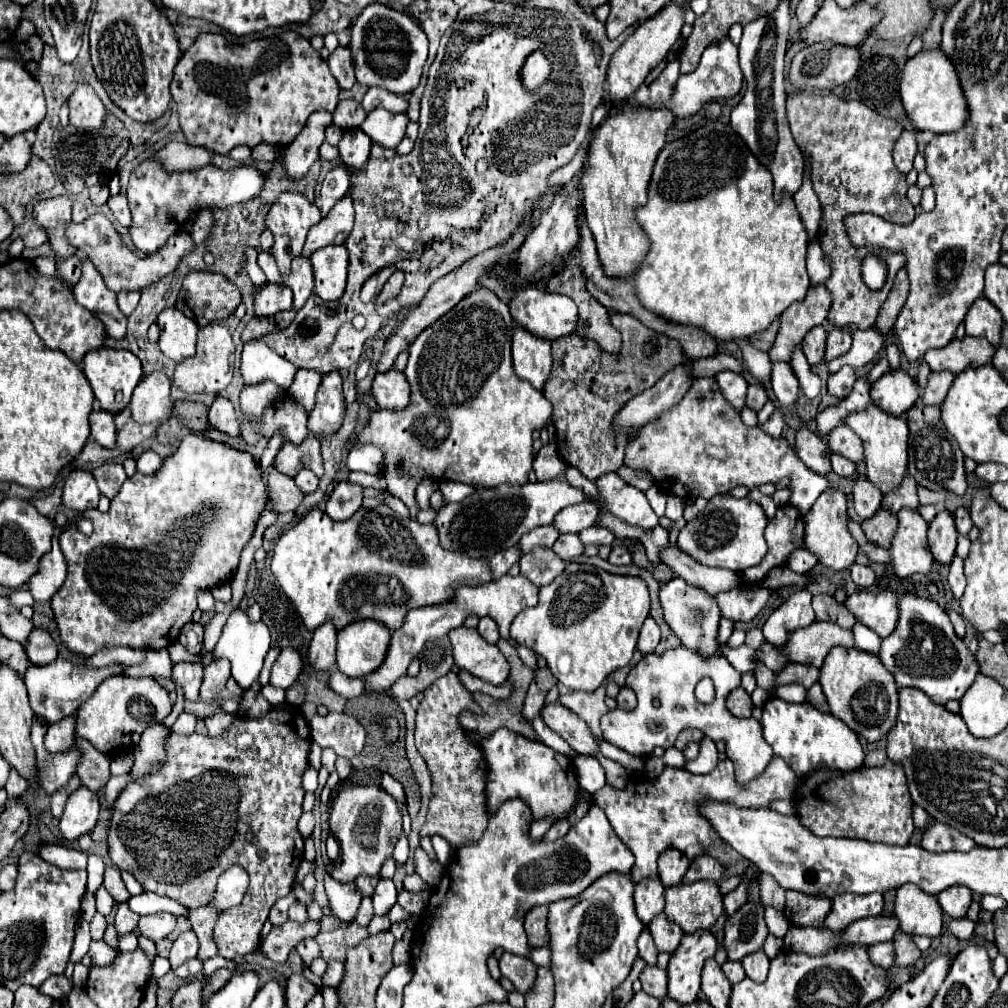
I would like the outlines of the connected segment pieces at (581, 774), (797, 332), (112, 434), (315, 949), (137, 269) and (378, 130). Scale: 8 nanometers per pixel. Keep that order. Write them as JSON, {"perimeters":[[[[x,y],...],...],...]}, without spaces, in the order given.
{"perimeters":[[[[576,755],[574,765],[576,765],[576,777],[578,777],[580,787],[586,789],[590,795],[594,795],[606,785],[606,773],[594,757]]],[[[810,285],[806,297],[798,303],[792,303],[780,315],[778,335],[774,347],[768,351],[772,363],[792,363],[792,353],[802,345],[804,335],[812,327],[822,325],[822,321],[826,319],[830,301],[830,293],[824,285]]],[[[92,411],[90,413],[90,429],[96,443],[102,447],[114,447],[116,443],[116,427],[114,427],[114,415],[106,411]]],[[[304,939],[302,943],[296,945],[296,951],[300,953],[300,957],[302,957],[302,961],[304,961],[306,967],[310,967],[312,961],[316,961],[318,957],[322,957],[320,947],[318,947],[318,943],[314,939]]],[[[90,215],[86,221],[82,223],[66,223],[64,227],[64,233],[66,233],[66,239],[72,247],[84,251],[92,263],[96,265],[96,269],[102,273],[106,285],[114,291],[114,293],[120,293],[120,291],[144,291],[146,287],[150,287],[152,283],[156,283],[158,279],[166,277],[168,273],[174,273],[178,263],[182,261],[182,257],[190,255],[190,251],[194,249],[194,241],[190,239],[190,235],[186,231],[178,231],[174,233],[166,243],[166,247],[162,247],[162,251],[150,255],[150,257],[138,257],[134,255],[126,243],[122,241],[120,233],[114,229],[114,225],[110,223],[110,219],[106,215]]],[[[374,109],[366,121],[360,125],[360,129],[376,143],[382,143],[390,149],[394,149],[406,131],[406,123],[408,123],[408,115],[392,115],[390,111],[384,109]]]]}

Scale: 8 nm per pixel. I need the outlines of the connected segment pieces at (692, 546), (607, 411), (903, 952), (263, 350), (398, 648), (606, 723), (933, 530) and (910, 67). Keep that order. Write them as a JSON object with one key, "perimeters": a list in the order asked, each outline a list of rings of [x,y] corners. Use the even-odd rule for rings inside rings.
{"perimeters":[[[[716,495],[714,499],[710,499],[706,511],[700,517],[696,517],[684,529],[680,529],[678,547],[682,547],[682,551],[694,557],[698,563],[742,573],[748,567],[758,565],[768,553],[768,545],[764,539],[766,525],[768,517],[756,501]]],[[[618,313],[618,321],[634,321],[634,329],[622,329],[622,351],[618,353],[618,355],[610,355],[610,353],[604,353],[596,343],[592,343],[590,339],[586,341],[586,339],[582,339],[582,337],[578,337],[576,333],[570,333],[570,335],[566,335],[566,337],[560,337],[560,339],[556,339],[554,343],[552,343],[552,359],[554,359],[554,367],[552,367],[552,373],[550,373],[550,377],[548,377],[548,381],[546,381],[546,385],[544,385],[544,395],[546,395],[546,399],[552,403],[552,407],[554,407],[554,411],[552,411],[552,417],[550,417],[550,421],[552,421],[552,425],[556,427],[556,445],[558,445],[558,453],[560,453],[560,457],[568,463],[568,465],[572,465],[572,467],[576,467],[584,477],[588,477],[590,481],[596,481],[600,475],[604,475],[604,473],[610,473],[610,471],[616,471],[620,465],[622,465],[622,459],[624,459],[624,449],[626,449],[626,443],[628,443],[628,439],[632,439],[632,437],[628,437],[628,435],[612,435],[612,431],[610,431],[610,423],[612,423],[612,417],[616,415],[616,411],[622,407],[622,403],[626,403],[626,401],[630,401],[634,395],[638,395],[638,393],[642,393],[642,391],[646,391],[646,389],[650,389],[662,375],[666,375],[670,369],[674,369],[676,365],[680,365],[682,361],[684,361],[684,353],[682,353],[682,347],[680,347],[680,343],[676,341],[676,339],[670,339],[670,337],[666,337],[666,335],[662,335],[662,333],[656,333],[656,331],[652,331],[650,327],[646,327],[646,325],[642,325],[640,323],[640,319],[634,319],[634,315],[626,315],[626,313]]],[[[898,931],[898,935],[894,935],[892,943],[894,943],[894,965],[908,967],[908,965],[914,965],[922,957],[918,947],[912,943],[912,937],[904,935],[902,931]]],[[[254,339],[244,345],[242,351],[242,379],[246,385],[258,385],[272,381],[282,389],[288,389],[294,379],[296,367],[272,351],[264,341]]],[[[504,575],[498,581],[484,583],[478,587],[458,587],[454,597],[442,605],[430,605],[430,607],[420,607],[420,609],[408,611],[406,623],[398,631],[392,633],[392,639],[390,639],[390,645],[388,645],[388,651],[386,651],[382,665],[364,677],[364,681],[366,681],[364,693],[372,695],[372,693],[388,691],[394,685],[394,681],[398,681],[400,677],[404,677],[408,673],[410,663],[422,653],[422,647],[430,639],[440,639],[450,629],[462,627],[464,621],[472,615],[474,617],[492,617],[500,629],[500,637],[510,641],[510,625],[516,619],[516,615],[520,611],[524,611],[526,607],[534,607],[536,603],[538,603],[538,587],[534,587],[522,575],[516,575],[516,577]]],[[[686,647],[668,649],[662,655],[650,653],[646,655],[636,667],[630,669],[625,686],[631,688],[637,697],[637,706],[634,711],[608,711],[602,717],[602,737],[616,745],[622,751],[628,751],[632,755],[648,755],[656,747],[668,749],[674,745],[678,733],[686,727],[694,727],[704,731],[704,735],[712,737],[714,741],[726,743],[726,755],[734,763],[736,779],[740,787],[746,787],[750,779],[756,779],[762,775],[762,771],[768,767],[772,755],[772,747],[766,743],[762,735],[762,725],[756,719],[738,719],[734,717],[726,707],[726,697],[732,689],[740,685],[742,673],[736,671],[730,661],[722,655],[712,655],[706,659],[704,655],[698,655],[698,651],[690,651]],[[702,677],[710,677],[714,681],[716,699],[708,705],[700,703],[694,697],[694,687]],[[658,699],[660,705],[654,707],[652,701]]],[[[940,511],[928,529],[928,543],[938,563],[950,563],[956,551],[956,525],[950,511]]],[[[940,49],[920,51],[916,57],[906,61],[900,81],[900,101],[912,125],[918,131],[932,131],[934,135],[958,131],[968,117],[958,75],[954,73],[950,59]]]]}

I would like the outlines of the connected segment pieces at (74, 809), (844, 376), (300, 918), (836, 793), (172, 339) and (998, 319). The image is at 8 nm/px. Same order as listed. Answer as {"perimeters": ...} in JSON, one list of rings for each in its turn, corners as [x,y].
{"perimeters":[[[[78,789],[70,795],[64,815],[60,817],[60,831],[64,839],[72,841],[84,833],[90,833],[100,815],[100,801],[98,795],[90,789]]],[[[842,367],[840,371],[828,377],[828,393],[838,399],[844,399],[852,391],[854,381],[856,381],[856,371],[852,367]]],[[[302,903],[292,905],[290,911],[288,911],[288,915],[290,915],[290,919],[292,919],[294,923],[298,923],[298,925],[302,925],[302,923],[308,921],[308,911],[306,911],[306,907],[304,907]]],[[[892,761],[884,767],[850,773],[820,769],[800,781],[796,803],[800,805],[800,821],[820,837],[848,837],[906,845],[914,831],[906,775],[902,773],[902,767]]],[[[176,307],[160,311],[156,325],[160,329],[158,347],[164,351],[164,355],[172,361],[180,361],[186,357],[192,357],[196,353],[196,341],[198,341],[198,325],[182,315]]],[[[980,297],[978,303],[970,307],[964,319],[966,325],[966,335],[972,337],[986,337],[992,345],[1000,345],[1000,329],[1004,325],[1000,311],[986,299]]]]}

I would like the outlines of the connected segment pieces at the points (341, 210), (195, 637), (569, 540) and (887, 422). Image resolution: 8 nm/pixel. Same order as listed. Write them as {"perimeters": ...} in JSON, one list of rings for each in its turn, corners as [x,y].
{"perimeters":[[[[348,193],[330,209],[330,215],[322,217],[320,223],[316,223],[310,229],[302,255],[310,257],[316,249],[322,249],[326,245],[346,243],[346,235],[350,235],[352,227],[354,227],[354,199]]],[[[186,623],[180,631],[180,637],[178,641],[184,645],[184,649],[192,655],[200,655],[200,649],[202,649],[202,633],[204,633],[204,627],[200,623]]],[[[560,535],[558,541],[556,541],[554,547],[552,547],[552,551],[554,551],[562,561],[570,561],[570,559],[582,555],[582,549],[584,549],[584,545],[582,545],[582,541],[578,539],[578,535]]],[[[868,405],[864,411],[852,413],[844,421],[864,443],[864,461],[866,461],[866,475],[874,487],[888,495],[890,491],[898,489],[902,479],[908,473],[908,425],[904,417],[894,417],[880,411],[874,405]]]]}

